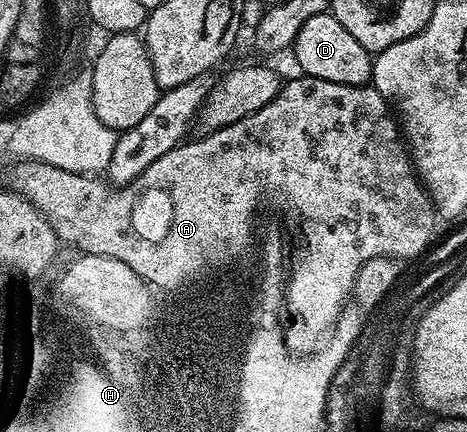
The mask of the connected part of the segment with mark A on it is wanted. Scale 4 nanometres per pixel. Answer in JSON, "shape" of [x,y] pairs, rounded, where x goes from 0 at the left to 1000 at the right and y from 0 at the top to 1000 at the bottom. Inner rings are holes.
{"shape":[[[640,176],[642,181],[625,181],[606,192],[600,201],[600,211],[595,213],[595,222],[587,222],[587,231],[578,231],[578,241],[570,241],[561,250],[552,250],[552,259],[544,259],[535,269],[527,269],[518,278],[510,278],[501,287],[493,287],[490,292],[478,292],[475,296],[467,296],[465,301],[439,308],[435,315],[439,319],[420,319],[413,329],[407,324],[394,324],[385,329],[383,336],[370,340],[368,347],[355,352],[353,359],[338,363],[319,387],[298,403],[291,412],[278,417],[276,424],[270,424],[268,431],[251,428],[246,435],[233,435],[212,410],[191,407],[184,403],[161,403],[158,398],[150,398],[148,394],[135,394],[133,389],[116,389],[107,380],[99,380],[96,375],[64,375],[54,373],[49,377],[51,384],[43,396],[34,403],[34,421],[39,428],[39,447],[54,458],[54,463],[71,477],[71,481],[99,507],[101,514],[111,523],[111,530],[120,535],[122,544],[131,553],[137,551],[146,560],[156,560],[158,567],[165,569],[165,581],[171,588],[208,588],[210,593],[236,593],[238,597],[251,597],[253,602],[261,602],[261,611],[270,611],[278,618],[281,625],[289,630],[293,639],[306,644],[310,653],[323,657],[328,664],[343,653],[343,664],[347,662],[377,662],[385,660],[388,653],[398,653],[403,646],[420,644],[422,634],[435,634],[437,625],[445,625],[445,618],[469,616],[473,606],[482,606],[499,595],[499,590],[510,588],[514,579],[520,579],[522,565],[531,556],[531,530],[537,523],[540,512],[540,486],[546,484],[548,468],[557,468],[557,458],[565,458],[565,440],[574,440],[574,458],[600,458],[600,468],[617,468],[617,477],[634,477],[640,479],[642,495],[649,498],[651,505],[651,537],[657,544],[660,569],[651,569],[651,616],[642,616],[642,625],[634,625],[634,653],[625,653],[625,718],[634,718],[632,731],[621,738],[621,755],[625,755],[625,766],[619,769],[617,778],[612,775],[615,789],[621,794],[623,808],[634,815],[651,815],[662,806],[675,803],[668,801],[675,796],[683,782],[690,782],[694,773],[694,759],[702,755],[707,745],[711,745],[711,736],[715,736],[724,727],[724,706],[728,706],[728,692],[737,690],[737,674],[743,671],[745,657],[754,648],[754,634],[760,634],[762,613],[769,606],[777,606],[779,597],[792,597],[801,588],[814,586],[839,586],[839,588],[882,588],[889,597],[897,600],[901,590],[910,586],[927,567],[929,549],[925,551],[925,539],[934,532],[934,514],[938,516],[938,498],[927,479],[925,461],[916,454],[916,442],[908,438],[889,391],[887,377],[878,363],[876,350],[869,345],[867,322],[861,317],[859,294],[852,289],[850,275],[844,271],[842,248],[833,241],[827,229],[820,227],[818,220],[805,208],[803,199],[790,194],[784,199],[743,199],[741,194],[715,194],[707,185],[681,185],[679,181],[664,181],[657,176]]]}

